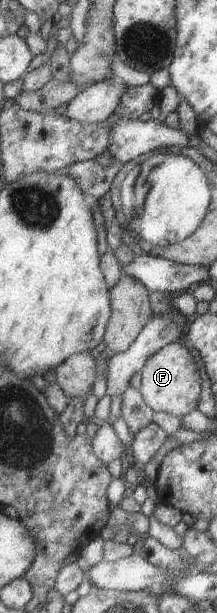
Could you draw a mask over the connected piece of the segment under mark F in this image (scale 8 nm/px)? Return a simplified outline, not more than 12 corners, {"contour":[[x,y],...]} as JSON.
{"contour":[[183,338],[148,357],[138,390],[149,409],[180,418],[201,378]]}

